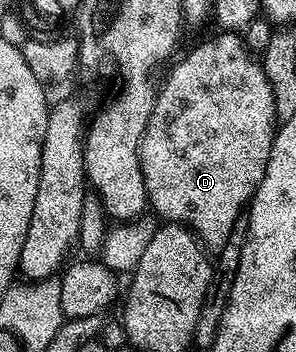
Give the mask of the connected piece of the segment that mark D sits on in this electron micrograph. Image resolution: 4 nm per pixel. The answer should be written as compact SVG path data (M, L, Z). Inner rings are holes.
M223 30L218 33L220 36L211 36L208 40L203 40L171 73L167 76L163 88L158 89L155 97L155 105L149 114L149 122L143 131L143 137L139 143L139 165L141 166L141 174L145 178L145 190L150 207L155 207L154 215L156 217L164 216L164 221L173 224L182 224L195 233L200 245L204 249L210 250L212 253L218 254L225 242L228 241L229 234L236 231L238 222L244 215L245 209L248 207L249 201L255 195L255 191L259 189L261 178L265 178L265 170L269 162L269 154L271 153L271 143L275 141L276 118L275 103L273 102L273 92L269 86L269 78L263 73L263 65L258 59L251 60L251 52L243 45L242 35L236 34L231 30Z

